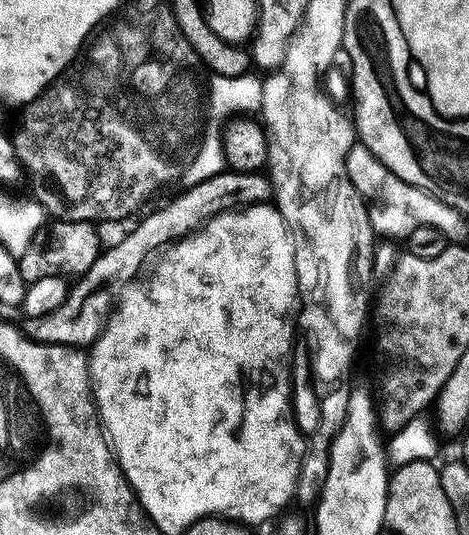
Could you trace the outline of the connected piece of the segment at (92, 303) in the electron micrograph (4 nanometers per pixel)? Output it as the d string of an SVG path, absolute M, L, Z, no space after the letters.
M224 170L213 175L213 177L211 178L207 178L203 182L197 182L196 185L193 185L191 187L184 187L181 192L183 193L181 193L180 196L176 198L176 200L171 200L168 202L168 204L161 205L159 210L155 210L151 214L147 215L131 232L127 233L119 242L115 243L108 249L107 247L105 249L102 249L99 253L98 258L94 260L93 266L91 266L87 272L84 272L82 276L78 277L74 281L74 284L68 289L65 302L63 302L62 305L57 308L57 310L50 311L49 314L24 317L21 320L22 323L20 322L19 324L20 331L23 332L31 340L41 342L42 344L63 344L78 348L83 348L93 344L96 337L98 337L100 332L102 331L103 325L105 325L106 319L110 315L114 302L119 293L121 293L123 289L128 286L128 284L132 283L138 277L136 276L136 274L140 270L143 262L146 260L151 251L159 247L159 249L162 249L163 247L170 245L174 241L182 240L184 236L191 235L191 233L194 232L196 228L202 228L203 225L206 224L212 216L216 216L217 214L221 214L222 212L230 212L232 208L248 208L251 204L265 204L268 203L268 201L270 201L273 196L271 190L271 181L266 175L264 175L262 171L232 172L230 170Z

